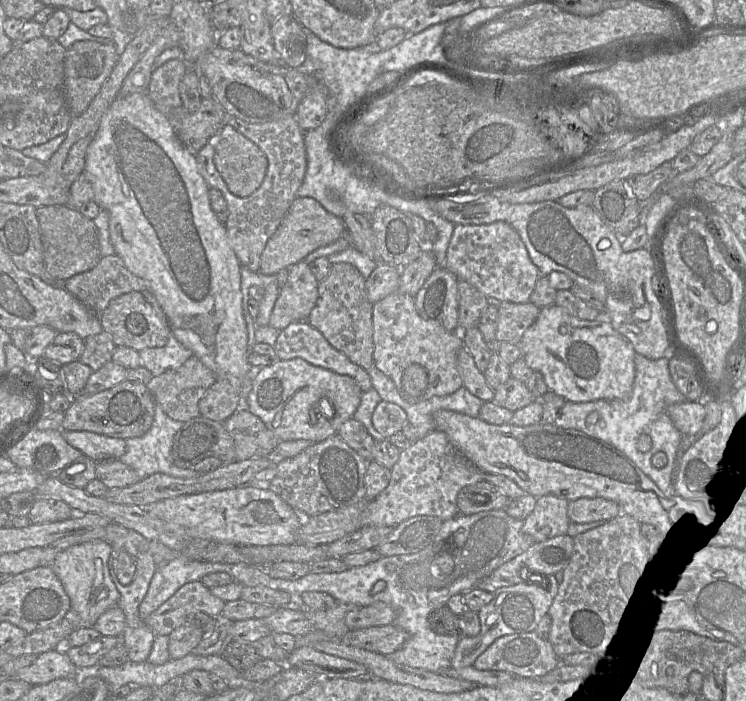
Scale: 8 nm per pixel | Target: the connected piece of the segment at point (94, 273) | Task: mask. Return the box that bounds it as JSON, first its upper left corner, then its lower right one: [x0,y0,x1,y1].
[64,255,148,314]

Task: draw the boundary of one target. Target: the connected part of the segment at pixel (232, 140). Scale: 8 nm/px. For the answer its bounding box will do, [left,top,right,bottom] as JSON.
[213,126,267,197]

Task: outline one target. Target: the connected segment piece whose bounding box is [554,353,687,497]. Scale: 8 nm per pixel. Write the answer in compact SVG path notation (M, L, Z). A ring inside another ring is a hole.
M636 353L634 363L635 379L628 398L600 399L590 402L567 401L562 415L555 420L554 424L561 428L582 431L613 445L650 477L666 496L674 497L676 489L673 486L672 474L683 434L666 414L666 408L687 400L672 381L668 359L662 357L651 360ZM642 434L649 435L653 442L651 450L645 453L640 452L637 447L638 439ZM658 452L664 452L668 457L667 465L659 469L652 464L652 458Z

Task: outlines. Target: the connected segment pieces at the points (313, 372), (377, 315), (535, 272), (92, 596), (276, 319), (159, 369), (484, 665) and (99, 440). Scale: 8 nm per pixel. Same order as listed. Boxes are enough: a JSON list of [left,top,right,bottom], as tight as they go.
[[243,357,362,443],[372,291,464,404],[445,221,541,303],[51,541,120,627],[269,261,318,331],[138,333,193,376],[474,630,561,678],[62,431,126,462]]

